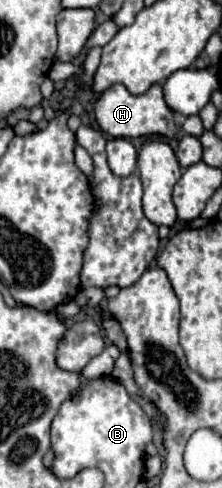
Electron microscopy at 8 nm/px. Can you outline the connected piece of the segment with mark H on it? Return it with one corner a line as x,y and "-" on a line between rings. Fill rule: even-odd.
114,84
96,96
94,114
96,114
98,126
114,138
138,138
138,136
152,136
152,134
172,138
178,132
178,128
172,120
172,110
164,102
164,94
162,94
160,84
150,86
148,92
138,94
138,96
130,94
126,90
126,86

